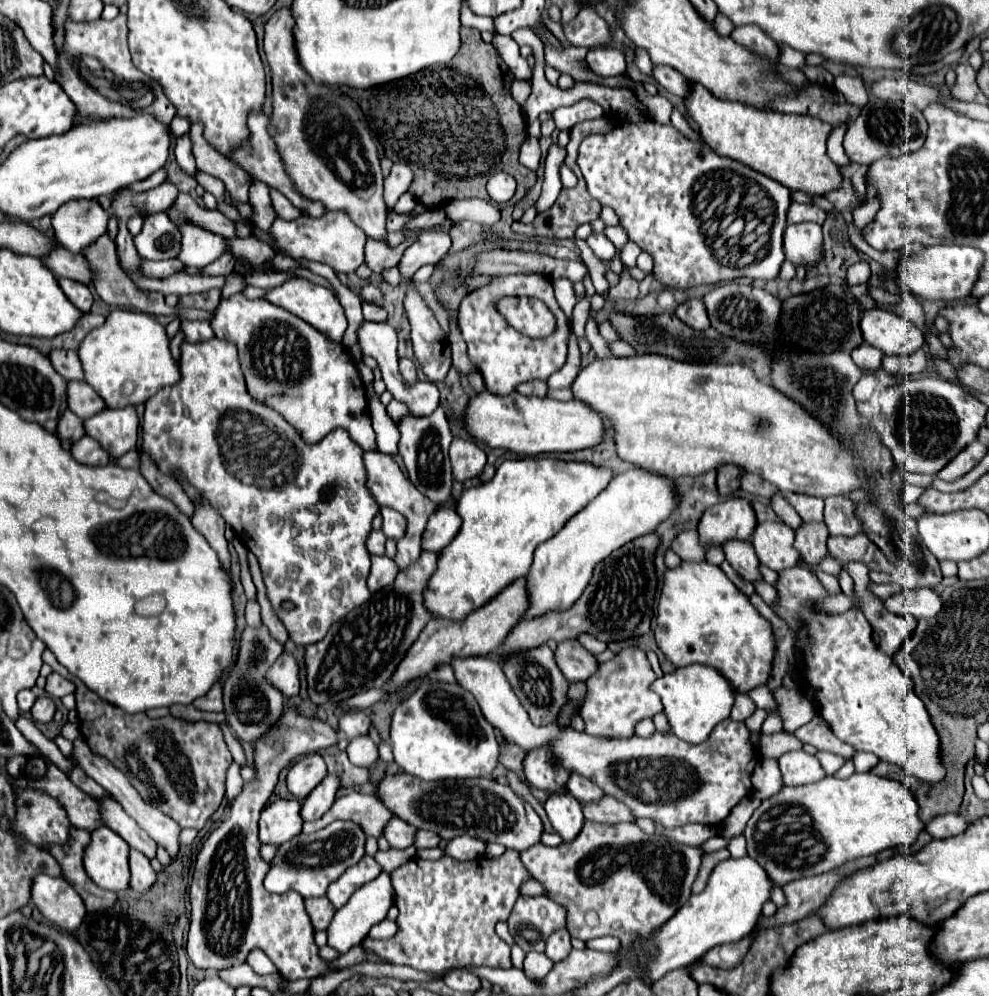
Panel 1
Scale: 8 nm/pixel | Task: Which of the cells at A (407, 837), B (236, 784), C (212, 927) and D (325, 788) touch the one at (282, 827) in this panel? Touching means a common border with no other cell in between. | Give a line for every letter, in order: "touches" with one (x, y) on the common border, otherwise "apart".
A: apart
B: apart
C: touches (257, 824)
D: touches (300, 814)

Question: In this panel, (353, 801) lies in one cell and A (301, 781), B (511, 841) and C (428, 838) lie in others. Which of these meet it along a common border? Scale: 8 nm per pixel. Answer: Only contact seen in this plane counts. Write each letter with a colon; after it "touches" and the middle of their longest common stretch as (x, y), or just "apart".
A: apart
B: touches (385, 802)
C: apart

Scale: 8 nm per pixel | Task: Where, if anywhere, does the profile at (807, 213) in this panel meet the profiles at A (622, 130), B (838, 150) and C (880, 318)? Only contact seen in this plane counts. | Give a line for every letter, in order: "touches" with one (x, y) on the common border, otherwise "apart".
A: touches (786, 213)
B: apart
C: apart

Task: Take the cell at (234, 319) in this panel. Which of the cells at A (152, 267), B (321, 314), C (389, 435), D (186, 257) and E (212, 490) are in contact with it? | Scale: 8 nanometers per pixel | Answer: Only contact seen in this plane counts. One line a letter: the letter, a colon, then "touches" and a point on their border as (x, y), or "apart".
A: apart
B: touches (303, 320)
C: touches (372, 424)
D: apart
E: touches (278, 411)

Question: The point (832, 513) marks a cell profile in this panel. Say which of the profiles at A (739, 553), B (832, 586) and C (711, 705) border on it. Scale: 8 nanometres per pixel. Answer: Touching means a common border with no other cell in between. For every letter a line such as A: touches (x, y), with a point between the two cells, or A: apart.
A: apart
B: apart
C: apart

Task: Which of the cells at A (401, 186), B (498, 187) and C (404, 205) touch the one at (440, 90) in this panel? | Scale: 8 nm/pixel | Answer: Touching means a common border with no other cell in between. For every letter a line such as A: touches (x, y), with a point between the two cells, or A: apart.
A: touches (410, 169)
B: touches (490, 177)
C: touches (413, 196)

